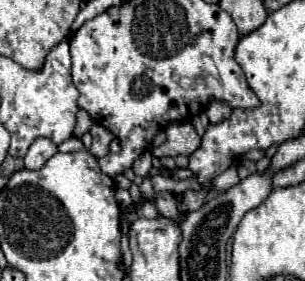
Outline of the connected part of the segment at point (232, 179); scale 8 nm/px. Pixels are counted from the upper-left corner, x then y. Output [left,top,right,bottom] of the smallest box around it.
[213,167,241,191]

